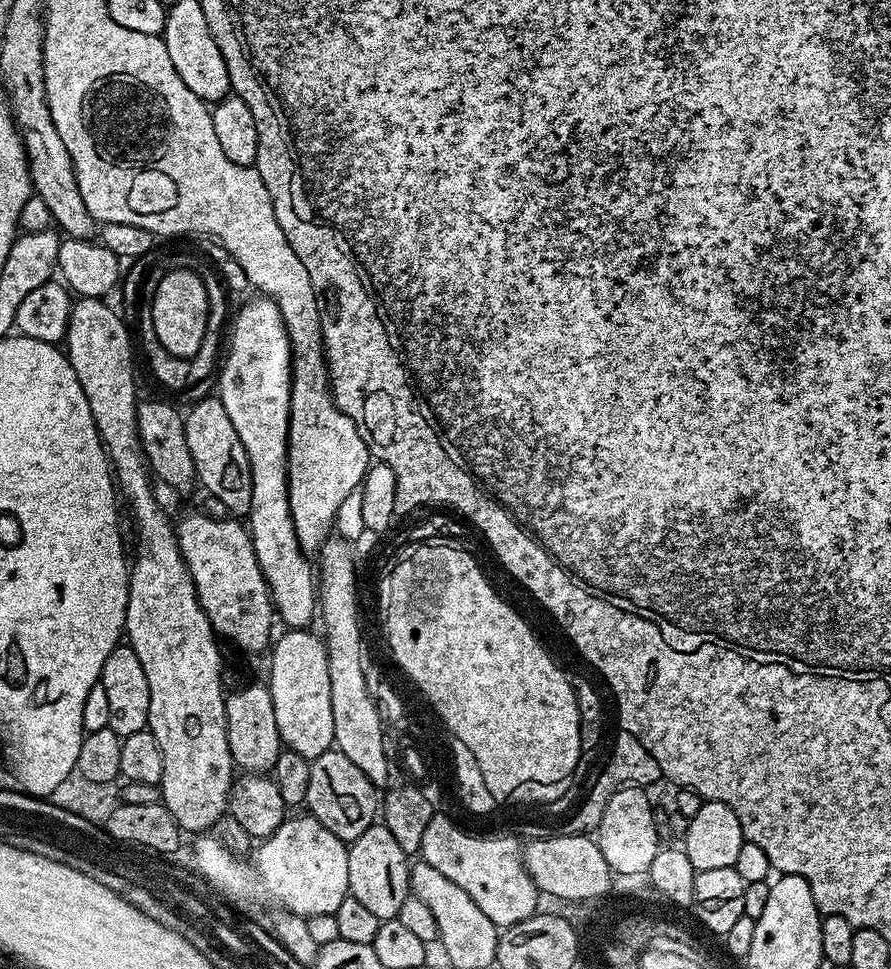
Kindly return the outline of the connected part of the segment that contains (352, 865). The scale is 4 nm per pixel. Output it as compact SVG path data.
M374 822L357 840L347 845L348 850L348 890L366 910L378 914L381 920L395 920L402 902L410 894L408 870L410 856L398 846L394 834L382 822Z

